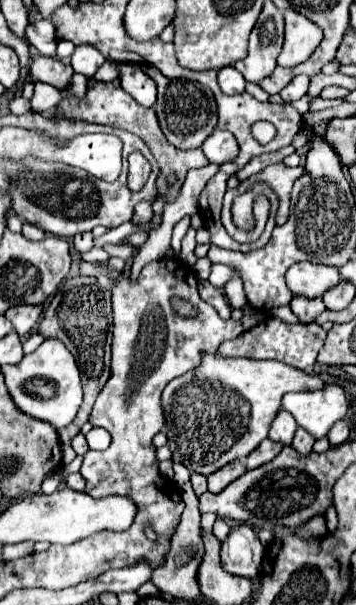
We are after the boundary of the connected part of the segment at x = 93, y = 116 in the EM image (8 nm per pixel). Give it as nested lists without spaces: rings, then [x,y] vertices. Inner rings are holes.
[[[89,79],[87,81],[87,95],[83,99],[63,99],[57,103],[57,111],[53,115],[53,119],[73,119],[73,121],[89,121],[89,123],[101,123],[101,125],[119,125],[121,129],[127,129],[129,133],[135,133],[139,135],[149,151],[153,153],[155,161],[159,163],[159,177],[157,177],[157,191],[159,191],[159,197],[165,195],[165,201],[171,203],[177,199],[179,191],[181,191],[181,185],[187,177],[187,171],[189,169],[199,169],[199,167],[205,167],[209,165],[207,157],[203,155],[201,149],[193,149],[193,151],[181,151],[177,147],[173,147],[163,131],[159,129],[159,123],[157,123],[157,115],[153,109],[145,109],[141,107],[139,103],[135,103],[135,99],[131,99],[131,95],[127,95],[127,91],[123,91],[119,79],[113,79],[109,83],[105,81],[95,81],[95,79]],[[167,173],[177,173],[177,183],[173,187],[169,187],[165,183],[165,177]]]

